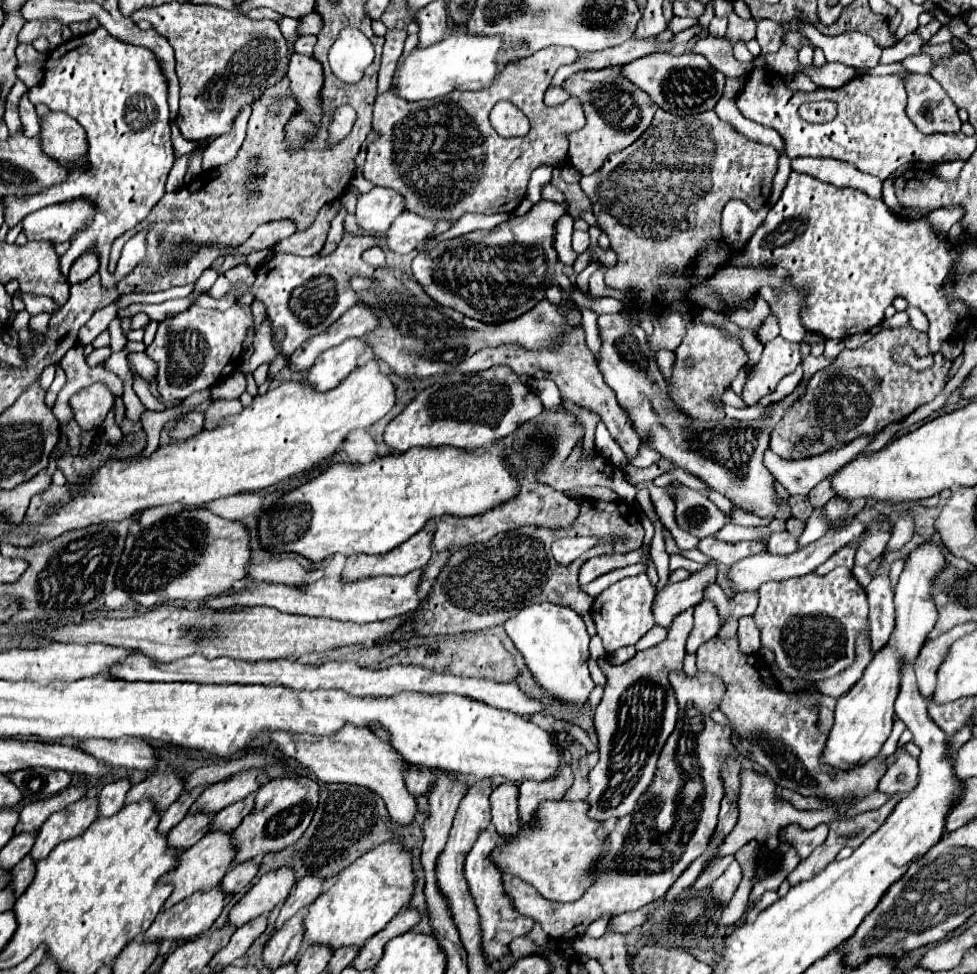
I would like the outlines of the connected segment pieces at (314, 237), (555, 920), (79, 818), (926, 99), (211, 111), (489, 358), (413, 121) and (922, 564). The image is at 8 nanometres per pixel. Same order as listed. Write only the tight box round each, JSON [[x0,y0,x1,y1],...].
[[275,203,339,257],[503,671,741,941],[31,799,97,861],[866,63,961,133],[131,1,289,141],[459,329,641,459],[363,45,585,221],[823,533,947,769]]

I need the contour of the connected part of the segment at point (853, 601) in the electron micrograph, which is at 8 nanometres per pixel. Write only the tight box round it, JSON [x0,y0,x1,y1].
[755,567,869,681]

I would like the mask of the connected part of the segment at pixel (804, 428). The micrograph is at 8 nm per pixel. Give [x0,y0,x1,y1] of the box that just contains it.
[771,325,949,459]

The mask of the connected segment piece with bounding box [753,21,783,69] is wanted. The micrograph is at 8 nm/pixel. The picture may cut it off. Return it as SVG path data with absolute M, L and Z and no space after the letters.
M755 21L757 23L757 41L761 45L761 57L753 59L753 67L765 67L765 55L775 53L783 43L783 29L775 21Z

